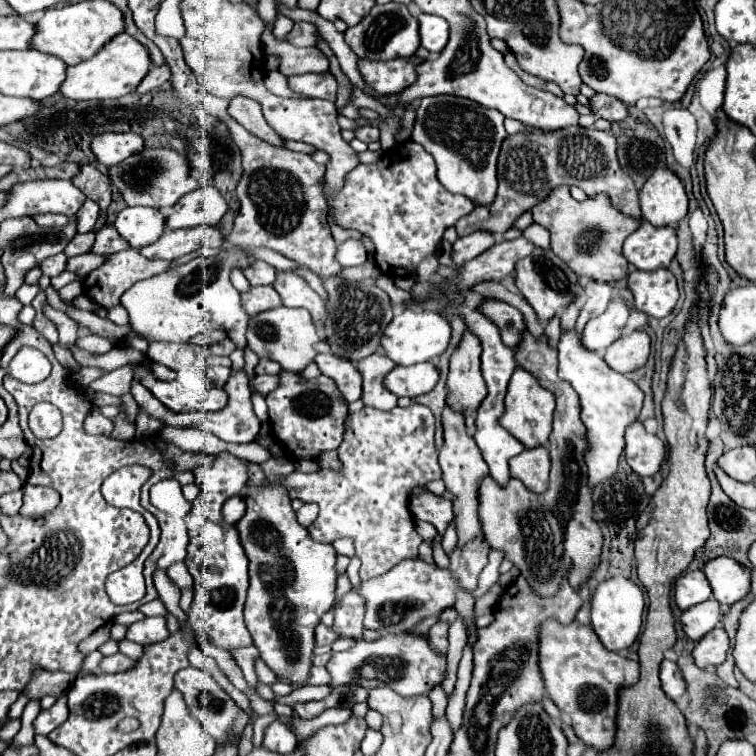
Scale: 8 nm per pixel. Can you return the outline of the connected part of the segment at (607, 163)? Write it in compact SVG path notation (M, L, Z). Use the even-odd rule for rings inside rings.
M567 127L553 133L541 133L529 129L529 135L513 135L507 137L497 163L497 177L499 177L499 191L497 199L491 207L473 209L469 215L461 217L455 223L457 235L465 237L475 231L489 231L493 235L505 233L513 227L513 221L527 209L535 207L543 201L553 189L559 185L577 185L581 187L587 197L595 197L605 193L615 209L619 209L627 217L641 219L639 209L639 193L631 177L619 167L617 161L617 141L611 133L597 131L595 127ZM525 175L525 183L523 183Z

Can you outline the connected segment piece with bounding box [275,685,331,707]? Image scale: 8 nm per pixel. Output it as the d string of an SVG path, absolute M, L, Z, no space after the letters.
M307 685L298 689L294 689L287 696L275 697L275 703L282 703L293 707L297 703L322 700L330 693L331 688L328 685Z

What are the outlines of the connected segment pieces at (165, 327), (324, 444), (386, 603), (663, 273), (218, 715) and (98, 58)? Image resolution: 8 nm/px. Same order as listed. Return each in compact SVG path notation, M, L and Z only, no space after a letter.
M239 249L223 251L215 259L195 257L181 267L169 269L167 273L159 273L151 279L137 281L121 297L121 305L129 311L129 325L149 343L153 341L187 343L201 331L221 329L239 349L245 349L247 347L245 331L249 317L247 313L243 313L237 289L229 283L231 265L243 269L245 265L249 265L249 257Z
M281 371L281 383L275 391L271 391L265 401L269 407L269 421L275 437L289 453L287 457L293 461L299 459L315 459L319 453L337 449L343 441L343 421L347 417L347 403L343 401L335 381L329 377L303 379L297 377L297 387L293 387L293 377L289 371Z
M475 539L467 543L463 549L455 547L455 551L449 555L449 569L439 569L437 565L427 565L421 559L413 559L395 565L391 571L379 577L363 581L357 593L365 599L365 629L375 629L381 635L399 635L417 625L421 619L429 615L439 615L443 609L455 603L457 587L463 587L469 593L477 589L477 577L481 569L487 565L487 553L489 545L483 539Z
M669 269L659 271L633 271L629 273L629 289L635 297L635 309L651 315L651 317L665 317L673 311L679 289L675 275Z
M185 667L179 673L175 673L175 687L183 693L189 713L201 723L203 731L207 731L207 735L211 735L217 743L225 743L229 739L227 733L241 733L249 721L249 717L237 707L237 703L201 669Z
M121 33L109 45L105 45L95 57L81 61L75 67L67 69L67 79L61 87L61 93L69 99L115 99L131 93L141 79L151 69L151 57L145 45L133 39L127 33Z

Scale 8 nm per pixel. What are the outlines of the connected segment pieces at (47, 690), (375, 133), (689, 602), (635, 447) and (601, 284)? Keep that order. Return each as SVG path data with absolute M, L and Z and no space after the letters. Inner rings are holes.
M55 671L35 673L35 679L31 679L31 685L27 685L27 689L23 689L23 695L27 695L31 701L41 699L45 695L61 697L63 693L67 693L73 679L75 679L75 675L69 675L69 673L55 673Z
M363 126L356 130L355 135L357 138L359 138L359 140L370 143L379 141L380 131L379 128L374 128L372 126Z
M689 571L675 581L675 603L679 609L689 609L711 597L711 587L703 571Z
M635 421L625 431L625 459L641 477L655 475L665 459L665 443Z
M589 281L583 287L583 291L585 291L587 301L585 301L585 305L581 309L581 315L577 319L577 325L575 325L579 335L583 333L583 327L587 325L589 319L599 317L607 309L607 305L611 301L611 295L613 295L613 287L609 283L605 283L605 281Z

